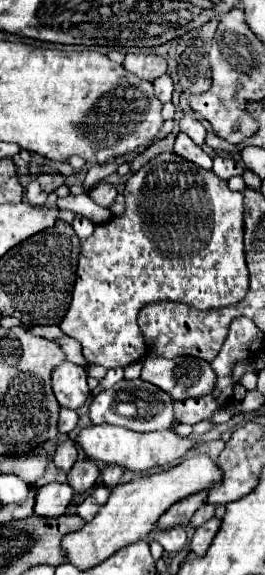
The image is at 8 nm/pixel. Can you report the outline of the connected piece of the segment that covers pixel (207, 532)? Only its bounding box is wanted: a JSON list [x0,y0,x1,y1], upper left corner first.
[191,517,221,555]

